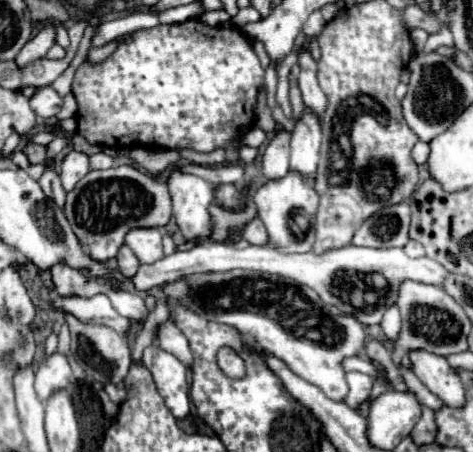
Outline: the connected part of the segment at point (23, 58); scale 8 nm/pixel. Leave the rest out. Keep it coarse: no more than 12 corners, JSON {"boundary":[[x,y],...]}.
{"boundary":[[42,27],[22,47],[16,65],[22,69],[42,59],[56,41],[54,29]]}

